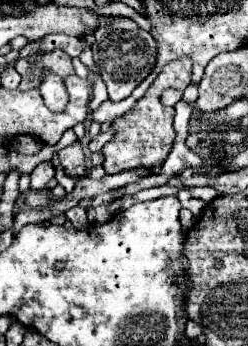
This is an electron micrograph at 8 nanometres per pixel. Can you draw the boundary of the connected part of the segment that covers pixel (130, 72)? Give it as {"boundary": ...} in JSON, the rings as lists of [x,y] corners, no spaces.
{"boundary":[[[113,17],[113,21],[101,25],[101,29],[97,29],[95,33],[95,43],[91,49],[111,101],[121,101],[129,97],[133,89],[151,73],[157,61],[157,43],[153,35],[143,31],[135,21],[127,17]]]}

